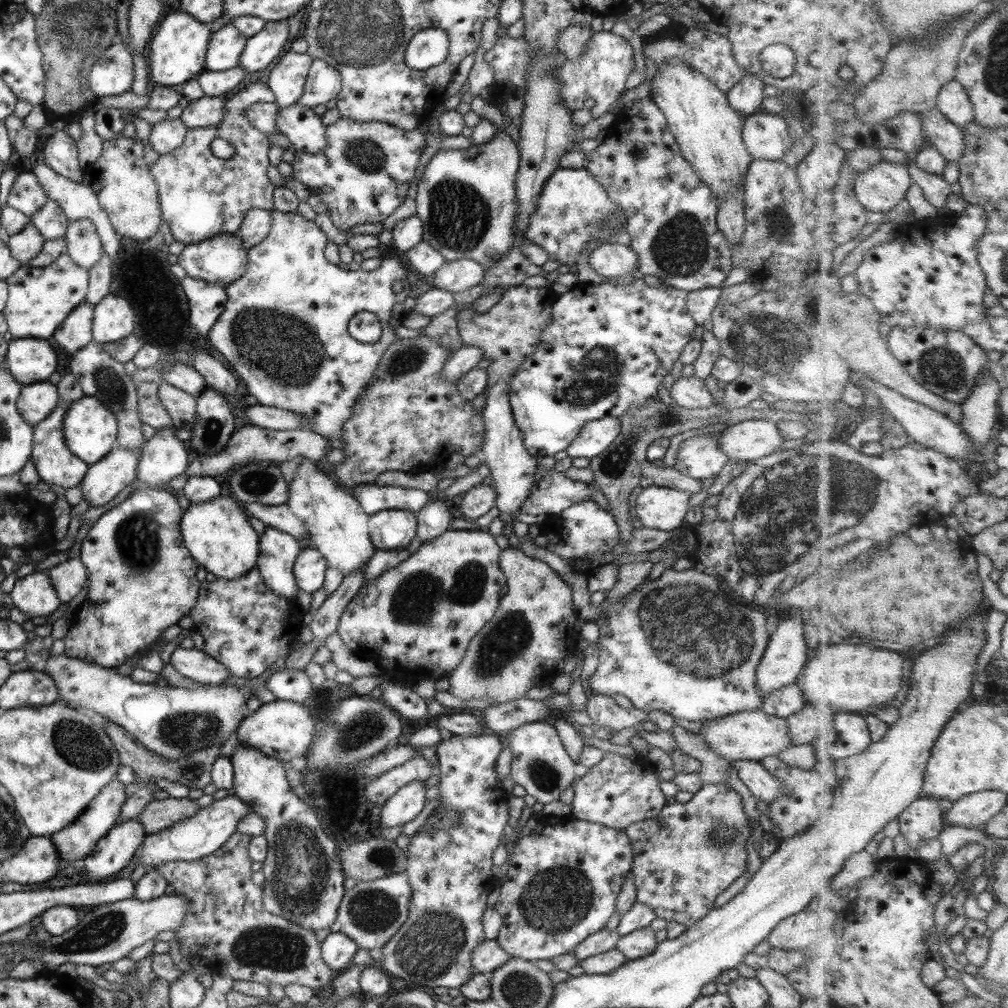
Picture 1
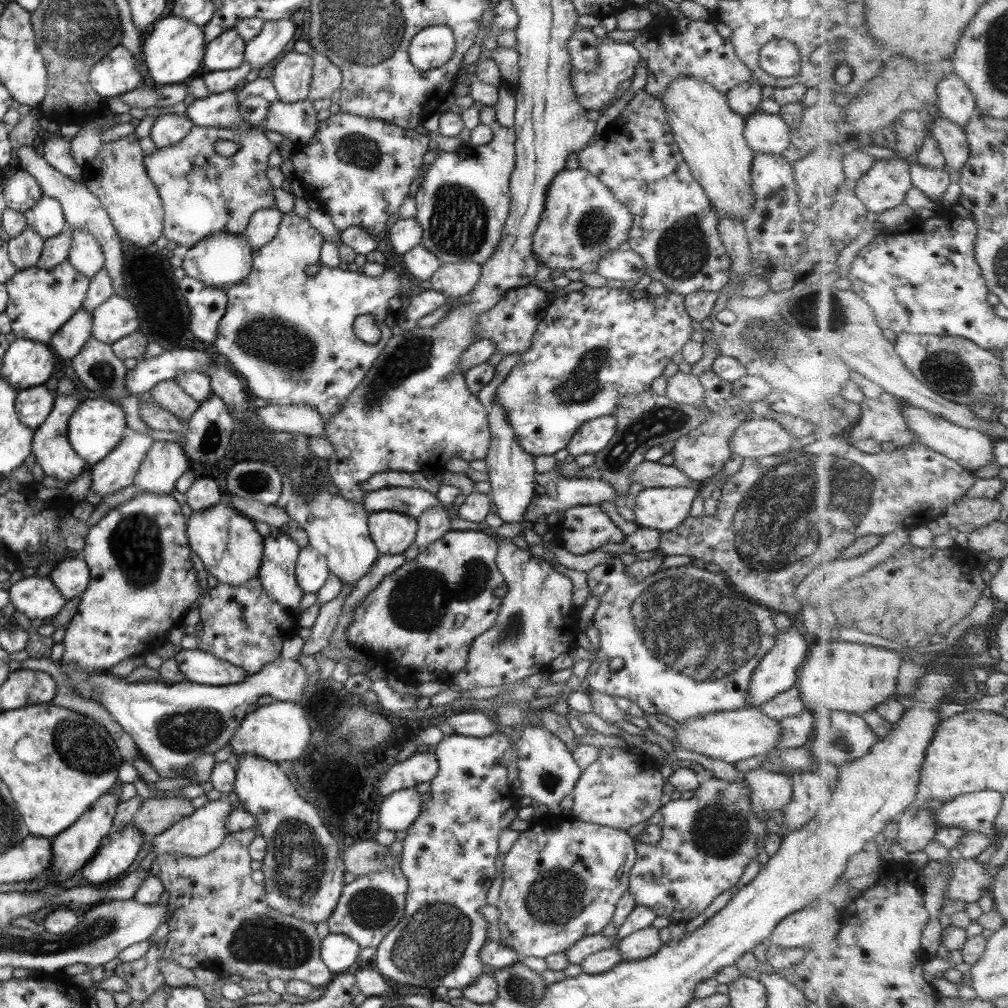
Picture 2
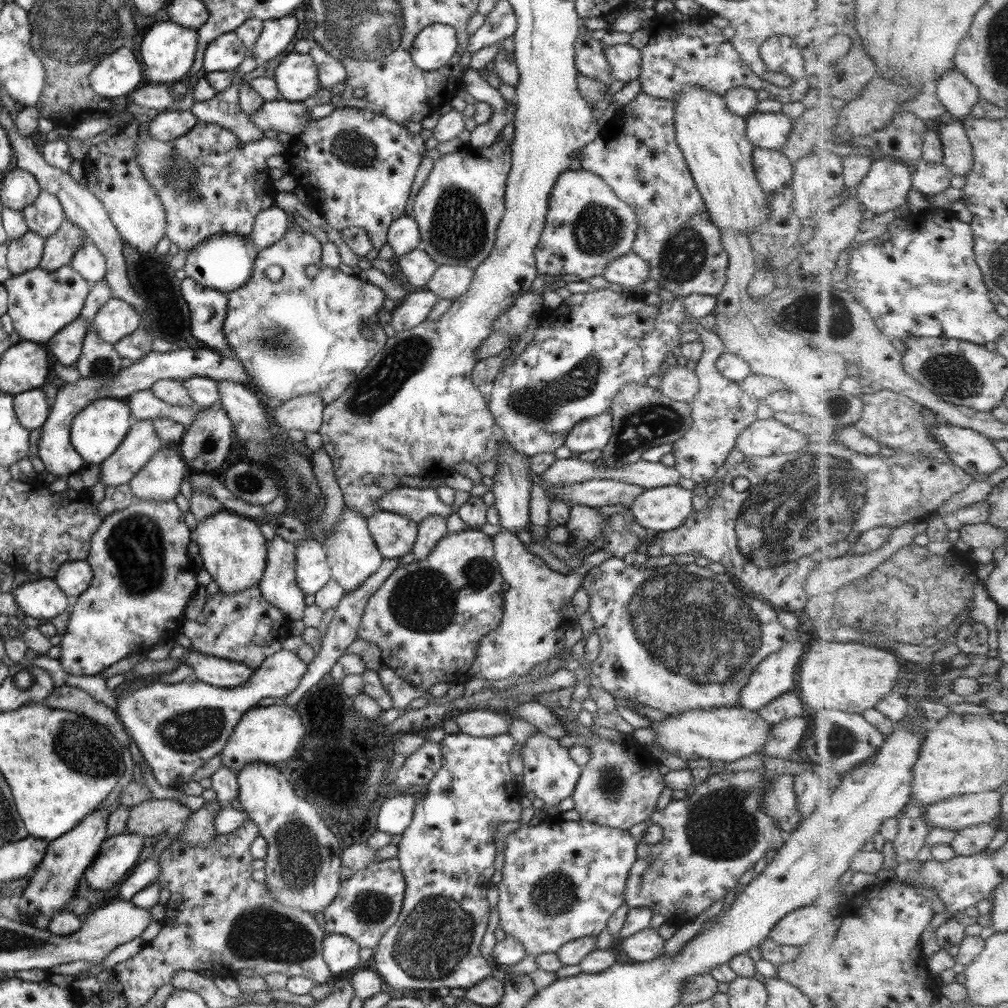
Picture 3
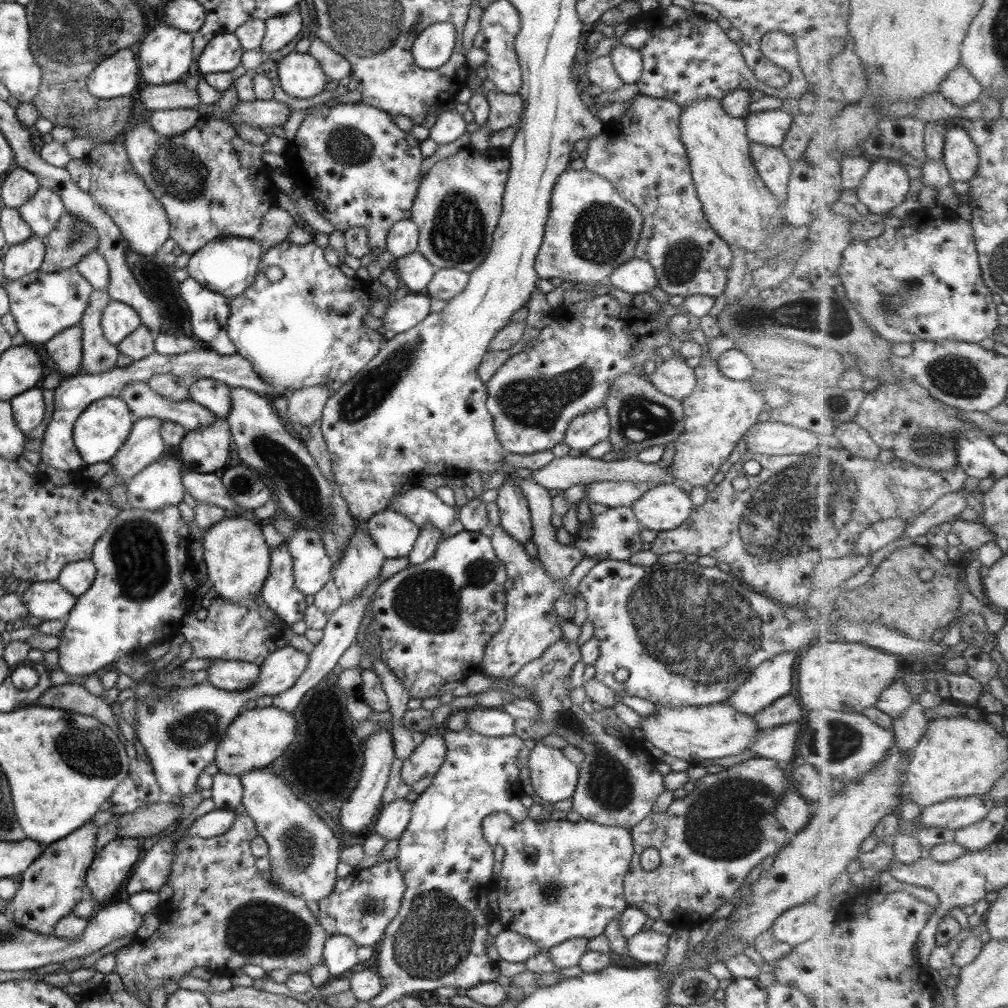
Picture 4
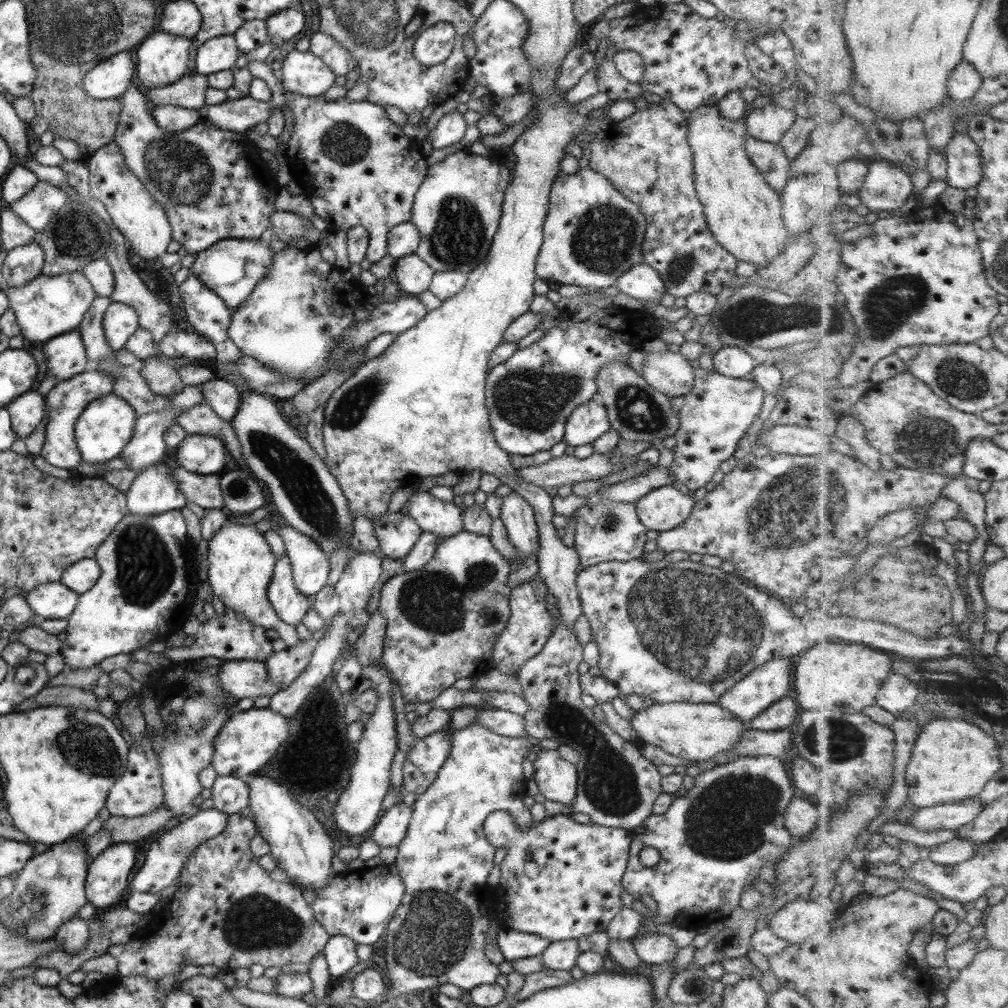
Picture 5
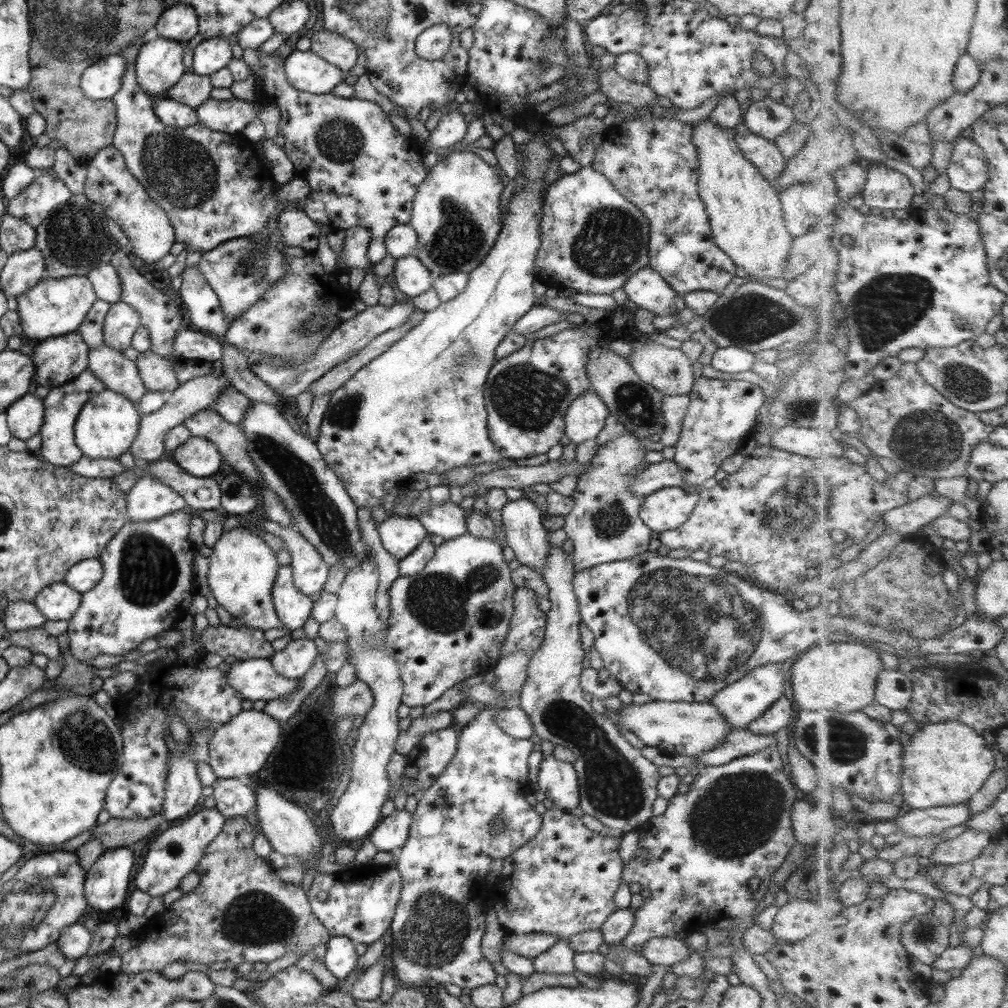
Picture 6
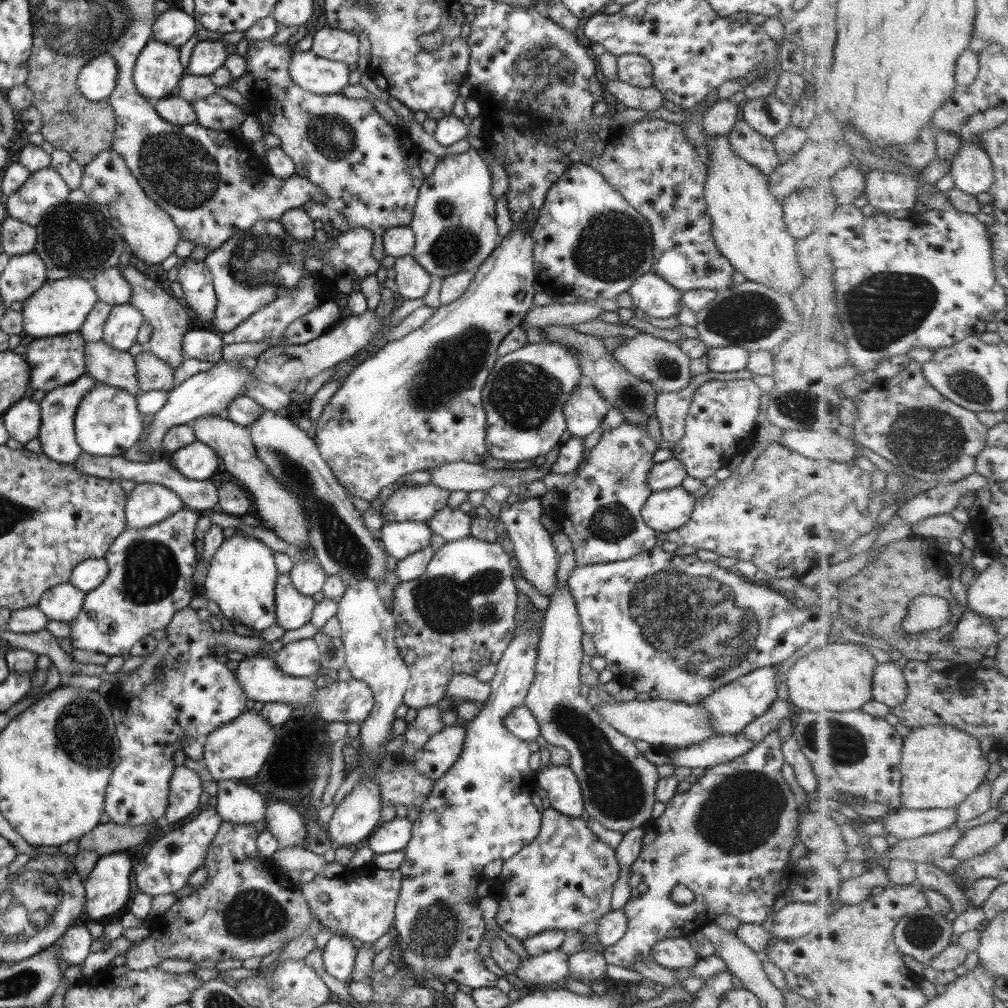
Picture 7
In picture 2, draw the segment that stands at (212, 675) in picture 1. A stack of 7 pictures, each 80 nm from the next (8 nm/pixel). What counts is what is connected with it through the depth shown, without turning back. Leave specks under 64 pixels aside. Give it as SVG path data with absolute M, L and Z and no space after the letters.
M179 650L173 655L186 681L204 686L226 686L242 682L245 672L213 654L196 650Z

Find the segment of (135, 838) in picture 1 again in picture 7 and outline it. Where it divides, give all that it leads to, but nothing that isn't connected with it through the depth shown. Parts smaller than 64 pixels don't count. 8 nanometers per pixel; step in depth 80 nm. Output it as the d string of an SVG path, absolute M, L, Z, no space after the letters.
M117 851L98 857L86 876L83 882L84 921L95 922L128 905L131 859L127 852Z

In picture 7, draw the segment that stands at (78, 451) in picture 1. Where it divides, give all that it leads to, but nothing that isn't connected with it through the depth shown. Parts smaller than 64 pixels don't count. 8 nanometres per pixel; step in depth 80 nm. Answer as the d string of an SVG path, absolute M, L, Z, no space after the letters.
M96 383L77 406L74 414L74 435L82 452L91 456L122 456L139 441L145 426L136 405L135 396L123 388Z

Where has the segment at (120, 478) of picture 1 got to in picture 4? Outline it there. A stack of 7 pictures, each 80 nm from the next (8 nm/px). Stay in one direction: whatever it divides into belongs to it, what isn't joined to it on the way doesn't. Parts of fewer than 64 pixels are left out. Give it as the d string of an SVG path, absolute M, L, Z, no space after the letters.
M141 418L134 421L119 450L108 460L110 472L127 483L132 476L157 460L165 450L161 447L161 421L157 418Z

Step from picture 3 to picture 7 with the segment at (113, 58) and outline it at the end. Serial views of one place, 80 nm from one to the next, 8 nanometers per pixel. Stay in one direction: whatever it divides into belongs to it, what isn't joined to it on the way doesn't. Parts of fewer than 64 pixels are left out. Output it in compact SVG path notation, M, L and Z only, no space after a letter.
M110 54L96 56L80 70L76 85L83 98L92 103L106 101L116 85L117 67Z

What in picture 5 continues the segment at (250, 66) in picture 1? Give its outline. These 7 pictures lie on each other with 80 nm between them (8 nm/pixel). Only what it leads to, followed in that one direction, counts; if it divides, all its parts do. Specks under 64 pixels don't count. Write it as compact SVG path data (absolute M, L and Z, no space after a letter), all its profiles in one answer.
M294 5L269 15L266 24L267 40L276 46L293 38L303 28L303 11L300 5Z

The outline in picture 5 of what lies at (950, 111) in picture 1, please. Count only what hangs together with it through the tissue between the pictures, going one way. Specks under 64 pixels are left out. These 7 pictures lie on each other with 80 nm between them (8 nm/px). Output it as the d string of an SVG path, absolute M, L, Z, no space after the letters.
M962 60L948 80L949 97L969 103L982 87L984 78L974 64Z

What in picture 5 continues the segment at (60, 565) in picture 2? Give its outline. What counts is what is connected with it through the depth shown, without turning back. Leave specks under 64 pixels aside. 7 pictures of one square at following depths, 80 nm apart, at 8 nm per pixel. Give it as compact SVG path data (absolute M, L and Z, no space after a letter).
M81 559L70 564L58 581L71 592L81 595L95 584L99 575L100 570L94 559Z

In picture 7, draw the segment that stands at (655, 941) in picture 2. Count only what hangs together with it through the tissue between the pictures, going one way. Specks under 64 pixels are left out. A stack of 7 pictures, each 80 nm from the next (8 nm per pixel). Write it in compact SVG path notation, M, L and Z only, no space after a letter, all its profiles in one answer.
M671 937L651 945L650 955L659 966L667 969L692 967L698 956L686 937Z

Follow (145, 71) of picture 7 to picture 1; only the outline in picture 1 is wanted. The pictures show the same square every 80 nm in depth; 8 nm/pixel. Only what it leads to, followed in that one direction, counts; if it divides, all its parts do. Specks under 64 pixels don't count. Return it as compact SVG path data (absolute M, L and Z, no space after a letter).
M181 9L166 12L159 20L147 46L148 80L152 85L184 86L188 80L195 78L204 70L204 58L211 34L207 23L194 19L188 12Z

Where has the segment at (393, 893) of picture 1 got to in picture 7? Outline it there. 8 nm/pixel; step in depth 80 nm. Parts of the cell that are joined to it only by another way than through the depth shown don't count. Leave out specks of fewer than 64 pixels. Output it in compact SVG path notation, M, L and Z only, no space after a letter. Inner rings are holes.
M370 862L356 869L346 868L340 874L330 878L323 874L315 875L311 881L301 884L299 889L312 916L332 935L373 943L393 924L400 882L400 872L397 869L383 870ZM319 894L327 894L329 900L320 902L317 898Z

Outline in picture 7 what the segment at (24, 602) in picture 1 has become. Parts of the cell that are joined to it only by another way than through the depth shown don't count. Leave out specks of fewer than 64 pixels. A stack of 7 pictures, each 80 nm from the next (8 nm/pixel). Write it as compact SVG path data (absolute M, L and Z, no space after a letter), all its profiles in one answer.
M72 584L53 585L41 594L36 608L44 614L47 621L71 622L81 609L84 593Z

